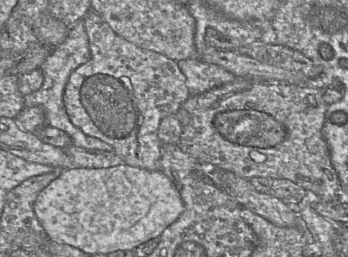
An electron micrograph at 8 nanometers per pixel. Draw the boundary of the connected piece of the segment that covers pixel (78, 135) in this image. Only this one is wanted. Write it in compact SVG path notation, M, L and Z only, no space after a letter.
M82 19L69 26L68 34L62 44L52 50L50 55L41 64L40 69L43 73L42 86L35 92L30 93L24 98L25 107L41 106L46 115L46 125L58 128L66 132L72 138L72 145L85 149L97 149L112 152L113 147L92 136L85 134L80 128L76 127L70 120L63 101L66 84L71 73L82 64L86 63L91 57L89 40Z

